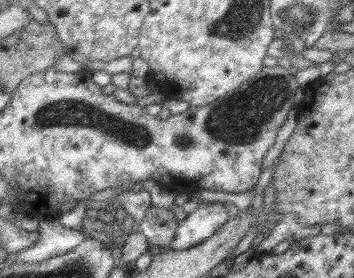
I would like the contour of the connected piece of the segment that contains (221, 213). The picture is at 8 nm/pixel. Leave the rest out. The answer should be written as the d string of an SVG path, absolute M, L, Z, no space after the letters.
M210 202L191 209L178 226L171 250L188 250L211 238L230 219L226 204Z

